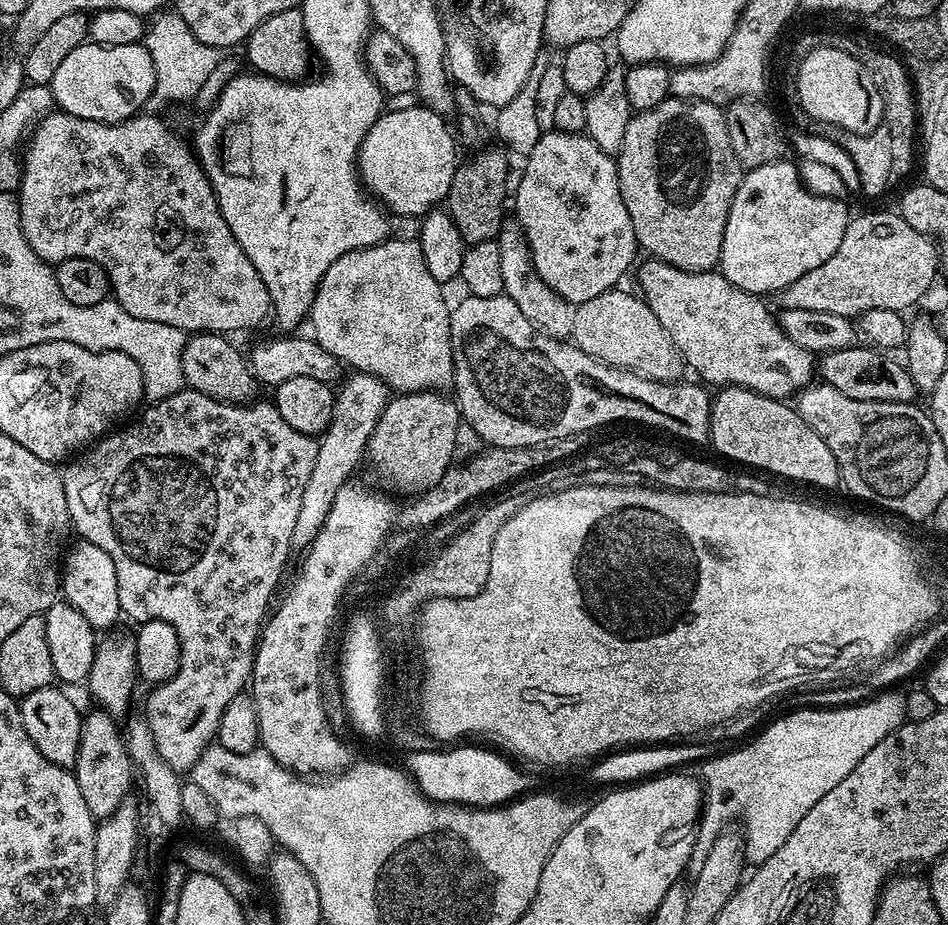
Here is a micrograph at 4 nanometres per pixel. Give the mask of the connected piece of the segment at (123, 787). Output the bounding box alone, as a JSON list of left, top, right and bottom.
[74,710,134,821]

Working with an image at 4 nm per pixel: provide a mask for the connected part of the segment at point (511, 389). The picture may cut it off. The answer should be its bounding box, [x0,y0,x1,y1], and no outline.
[450,295,712,448]

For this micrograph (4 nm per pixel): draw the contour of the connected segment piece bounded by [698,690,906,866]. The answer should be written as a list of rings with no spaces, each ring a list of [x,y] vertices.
[[[884,690],[873,700],[868,700],[865,704],[853,702],[848,707],[838,708],[797,708],[789,711],[789,716],[780,716],[773,722],[769,728],[764,728],[749,744],[744,744],[741,748],[736,748],[733,752],[724,752],[721,756],[713,755],[711,758],[703,761],[704,776],[702,775],[702,787],[704,790],[704,807],[700,813],[700,823],[698,825],[698,844],[701,849],[709,848],[716,839],[720,837],[720,833],[729,827],[731,820],[736,820],[740,816],[740,820],[744,823],[742,827],[742,835],[744,838],[744,855],[749,861],[753,860],[753,865],[758,866],[762,862],[766,862],[766,858],[770,858],[770,854],[774,854],[774,850],[778,850],[778,846],[782,846],[782,842],[786,842],[786,838],[790,838],[790,834],[794,830],[794,826],[798,826],[798,822],[802,822],[802,818],[806,818],[806,810],[810,810],[810,806],[814,806],[814,802],[818,802],[824,795],[830,794],[830,790],[834,790],[834,786],[838,786],[838,782],[842,782],[842,778],[846,778],[846,774],[850,774],[850,770],[854,770],[854,766],[858,766],[858,762],[862,762],[862,758],[866,758],[866,754],[870,754],[870,750],[874,750],[874,746],[878,746],[878,742],[882,742],[882,738],[886,738],[890,733],[895,732],[901,724],[905,723],[904,714],[904,696],[901,693],[894,692],[896,690]]]

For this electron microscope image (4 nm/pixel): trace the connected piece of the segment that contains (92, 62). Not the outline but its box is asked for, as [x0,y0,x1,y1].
[50,42,155,124]

